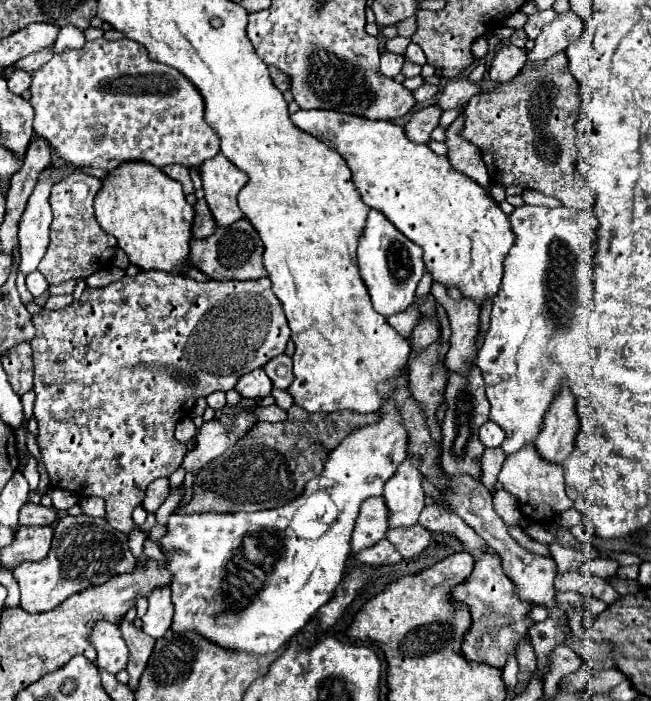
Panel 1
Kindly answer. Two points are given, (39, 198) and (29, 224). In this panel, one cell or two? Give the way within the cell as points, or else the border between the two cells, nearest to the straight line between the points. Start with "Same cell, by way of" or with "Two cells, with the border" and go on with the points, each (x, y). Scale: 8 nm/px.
Same cell, by way of (28, 223)

